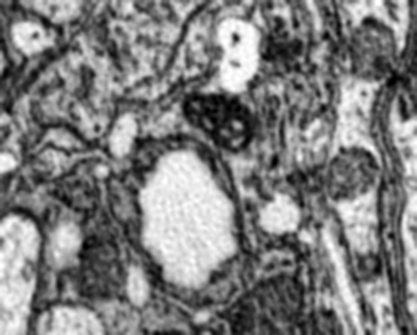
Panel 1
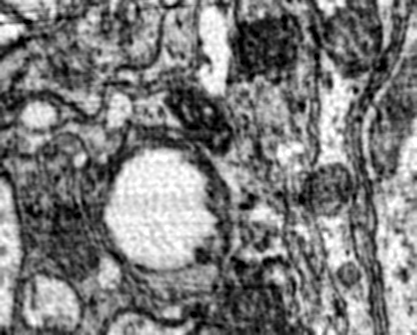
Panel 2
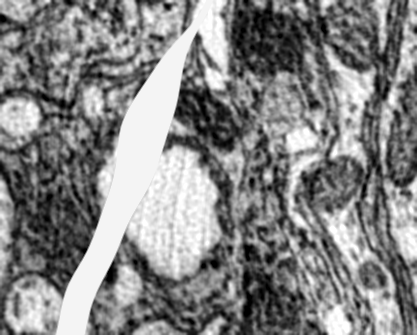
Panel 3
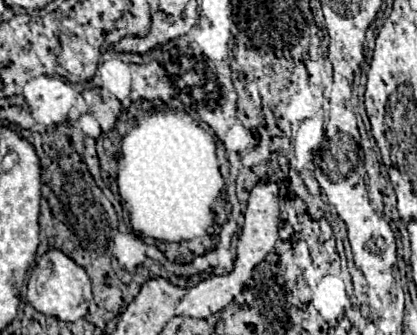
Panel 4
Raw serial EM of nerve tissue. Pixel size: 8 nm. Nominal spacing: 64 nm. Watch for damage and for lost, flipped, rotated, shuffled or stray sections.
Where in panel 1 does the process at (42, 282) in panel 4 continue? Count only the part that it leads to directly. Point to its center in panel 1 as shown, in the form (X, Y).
(70, 333)

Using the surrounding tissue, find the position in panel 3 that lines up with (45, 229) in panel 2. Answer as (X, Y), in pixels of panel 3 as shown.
(36, 228)

